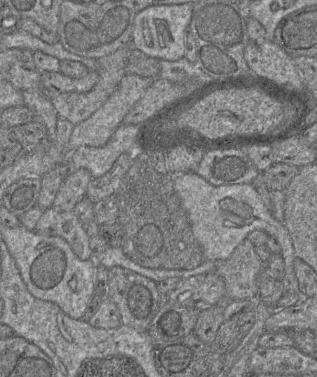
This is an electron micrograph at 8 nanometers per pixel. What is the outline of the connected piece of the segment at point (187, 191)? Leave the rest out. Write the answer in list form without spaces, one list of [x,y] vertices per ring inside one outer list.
[[[195,172],[174,176],[175,191],[188,217],[193,235],[198,241],[205,261],[224,261],[236,247],[255,230],[266,232],[280,246],[284,262],[283,287],[286,293],[299,293],[294,272],[295,251],[291,236],[282,222],[276,220],[270,209],[262,202],[253,184],[213,186]]]

